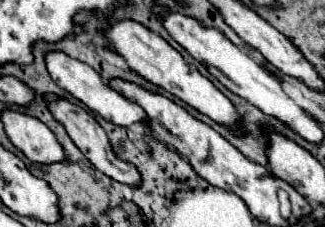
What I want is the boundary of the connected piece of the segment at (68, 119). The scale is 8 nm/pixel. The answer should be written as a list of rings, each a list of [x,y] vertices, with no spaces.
[[[47,95],[47,99],[49,99],[49,109],[51,109],[53,117],[65,125],[65,129],[67,129],[69,137],[73,139],[73,143],[81,149],[81,153],[83,153],[101,173],[109,175],[113,181],[123,183],[123,185],[131,185],[131,187],[139,187],[139,185],[141,185],[141,175],[139,175],[137,167],[133,167],[133,163],[123,161],[123,159],[119,159],[119,157],[115,155],[115,151],[113,151],[113,147],[111,147],[111,143],[109,143],[109,139],[107,139],[107,133],[105,133],[105,131],[101,129],[101,125],[93,119],[93,115],[89,115],[89,113],[87,113],[85,109],[81,109],[79,105],[73,105],[73,103],[69,103],[69,101],[65,101],[65,99],[59,99],[59,97],[55,97],[55,95]]]

